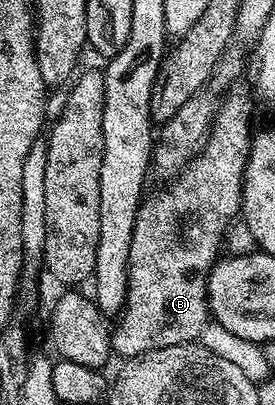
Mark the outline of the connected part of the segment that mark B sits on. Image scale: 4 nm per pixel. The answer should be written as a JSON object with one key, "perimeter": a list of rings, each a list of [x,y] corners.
{"perimeter":[[[232,93],[225,101],[223,98],[204,147],[196,158],[189,161],[165,189],[158,190],[153,197],[152,194],[145,196],[134,223],[134,239],[130,243],[128,298],[123,313],[115,322],[117,325],[111,330],[112,351],[117,358],[137,357],[158,347],[174,347],[178,343],[196,341],[204,326],[209,324],[208,273],[218,260],[216,252],[224,245],[224,233],[240,213],[244,168],[253,132],[252,105],[247,95]]]}

